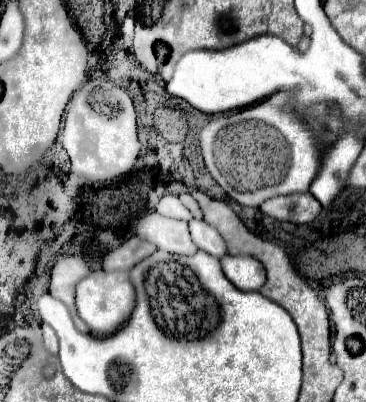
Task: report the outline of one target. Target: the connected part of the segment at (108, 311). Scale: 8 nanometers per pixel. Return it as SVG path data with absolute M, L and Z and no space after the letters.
M98 268L76 286L78 316L86 322L86 326L90 328L90 334L96 338L108 338L116 330L120 330L120 326L124 326L124 322L130 318L134 306L136 306L136 290L126 270L106 272Z

